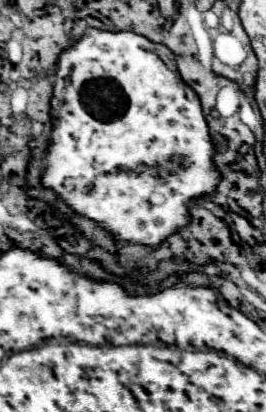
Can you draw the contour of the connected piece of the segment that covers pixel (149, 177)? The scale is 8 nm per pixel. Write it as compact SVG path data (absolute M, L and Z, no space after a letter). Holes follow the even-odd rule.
M87 28L85 34L73 42L69 48L65 48L59 58L57 58L57 70L55 70L55 80L53 80L53 98L51 98L51 138L49 138L49 148L45 150L43 154L43 174L41 174L41 186L43 188L49 188L57 194L59 200L63 200L69 208L73 208L77 214L85 216L85 218L91 218L93 222L97 222L99 226L103 226L109 234L113 234L113 238L117 240L123 240L123 242L133 242L133 244L143 244L143 246L153 246L153 248L159 248L169 236L173 236L177 230L185 228L189 222L191 222L191 214L189 214L189 202L199 198L199 196L209 196L209 194L215 194L219 182L221 182L221 172L217 170L215 162L213 162L213 156L215 156L215 146L213 146L213 140L209 136L209 126L207 126L207 120L205 120L205 114L203 114L203 108L201 108L201 100L199 96L195 94L195 90L191 86L187 86L181 76L179 76L179 70L171 70L159 56L157 56L157 50L159 50L159 44L151 42L151 40L143 40L141 34L135 34L135 32L129 32L129 30L121 30L121 32L109 32L109 30L99 30L99 28ZM179 156L187 156L183 160L183 168L181 170L175 170L175 174L171 176L157 176L153 172L137 172L137 166L141 164L155 164L159 160L177 160ZM101 174L111 174L111 180L109 176L101 178ZM113 174L125 174L125 178L121 176L119 180L131 180L135 182L135 194L119 194L119 196L111 196L111 192L115 192L117 188L117 176ZM87 186L93 186L91 188L91 194L87 194Z

